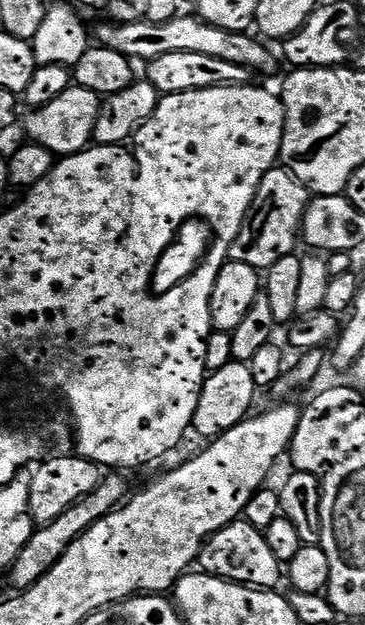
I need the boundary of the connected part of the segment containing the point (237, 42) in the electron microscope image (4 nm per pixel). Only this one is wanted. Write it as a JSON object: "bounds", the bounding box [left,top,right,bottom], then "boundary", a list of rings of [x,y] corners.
{"bounds":[98,16,275,75],"boundary":[[[180,16],[165,24],[153,24],[144,20],[133,24],[106,25],[99,30],[98,45],[113,48],[113,52],[121,52],[132,60],[150,60],[157,56],[165,56],[165,52],[201,52],[205,56],[229,60],[229,64],[237,64],[256,75],[271,74],[275,70],[275,54],[267,47],[270,45],[266,41],[260,40],[251,32],[234,34],[225,28],[213,28],[213,24],[203,21],[198,16]]]}

